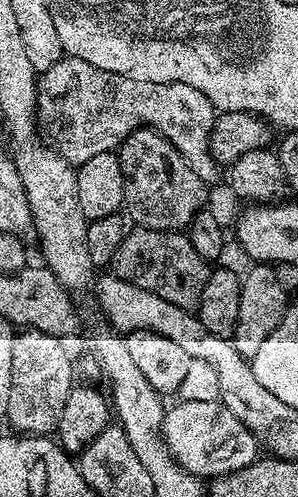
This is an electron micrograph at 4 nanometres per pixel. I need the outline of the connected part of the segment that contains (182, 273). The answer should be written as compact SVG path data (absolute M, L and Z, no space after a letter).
M143 228L133 231L133 234L132 231L125 233L118 252L111 260L111 273L124 281L133 282L146 292L152 292L176 304L178 308L191 311L199 307L210 266L202 256L198 256L198 252L194 252L194 244L190 244L187 233Z

